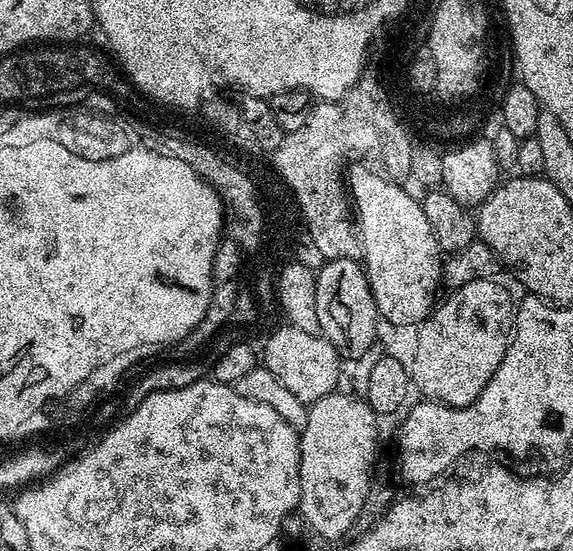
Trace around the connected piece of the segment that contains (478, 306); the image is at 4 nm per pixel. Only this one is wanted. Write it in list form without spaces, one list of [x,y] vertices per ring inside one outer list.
[[[495,279],[491,280],[475,280],[474,282],[466,282],[466,286],[455,289],[451,293],[452,296],[444,305],[441,303],[439,307],[433,311],[431,316],[426,317],[423,322],[415,329],[416,332],[416,349],[412,352],[412,360],[410,359],[410,380],[416,388],[421,392],[421,397],[427,398],[429,401],[437,404],[448,404],[451,408],[465,408],[467,404],[473,404],[482,394],[482,390],[490,382],[490,378],[498,370],[498,366],[502,362],[502,358],[508,349],[510,333],[514,327],[514,300],[508,297],[508,292],[502,285],[496,284]]]

